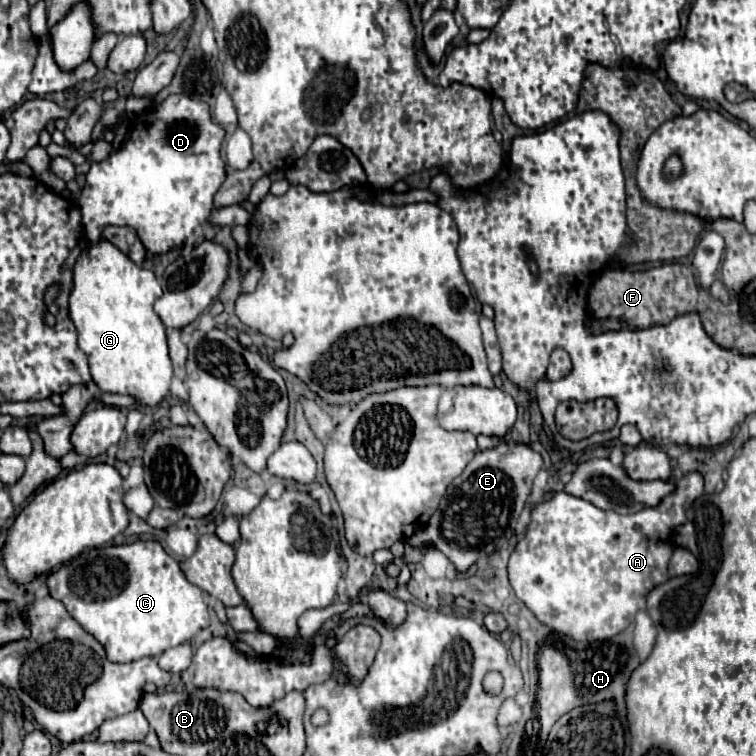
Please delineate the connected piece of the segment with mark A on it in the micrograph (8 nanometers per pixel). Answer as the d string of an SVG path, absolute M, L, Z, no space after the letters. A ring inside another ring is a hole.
M699 472L673 476L669 482L675 484L671 494L667 494L655 508L643 508L635 514L607 512L567 492L557 492L553 498L535 506L531 526L525 538L517 542L507 568L509 584L517 598L541 624L573 640L595 642L623 632L639 612L646 612L647 594L667 580L667 562L673 554L669 536L679 524L687 522L687 508L703 494L703 476Z

